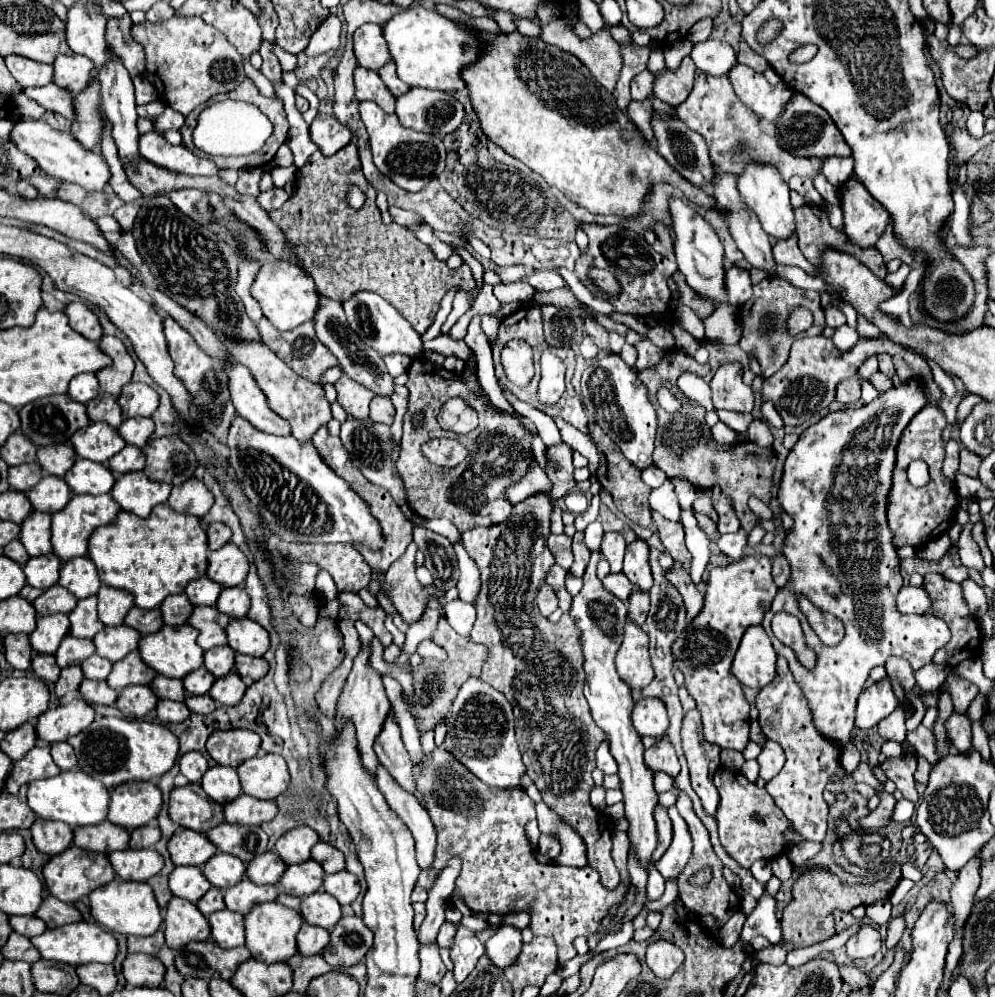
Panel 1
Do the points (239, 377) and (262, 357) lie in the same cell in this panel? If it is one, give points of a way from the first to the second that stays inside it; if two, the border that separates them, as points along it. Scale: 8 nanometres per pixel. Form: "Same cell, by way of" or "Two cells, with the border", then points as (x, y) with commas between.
Two cells, with the border (234, 361), (238, 361), (249, 368), (261, 391), (267, 396), (270, 408), (290, 424), (292, 435)

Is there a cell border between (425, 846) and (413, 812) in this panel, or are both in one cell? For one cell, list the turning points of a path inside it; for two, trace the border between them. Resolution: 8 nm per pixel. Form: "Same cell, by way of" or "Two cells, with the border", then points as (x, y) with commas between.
Same cell, by way of (424, 829)

